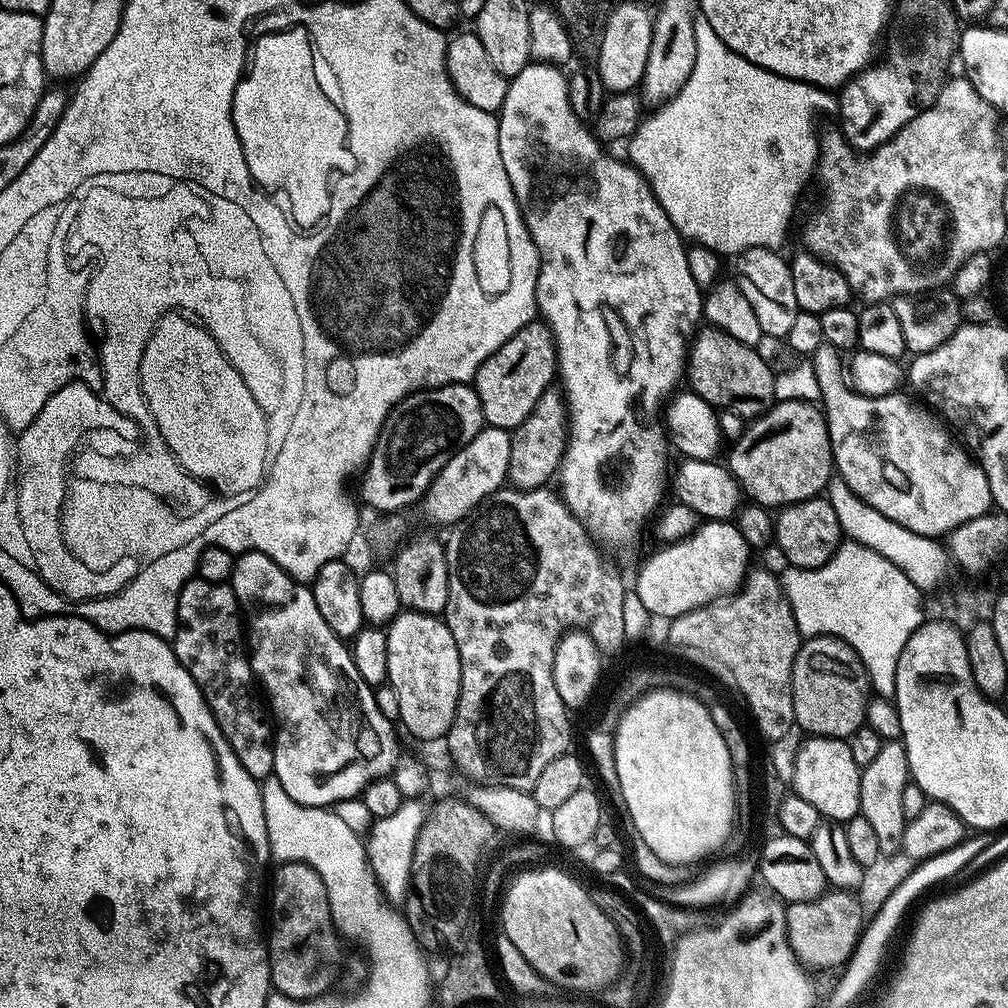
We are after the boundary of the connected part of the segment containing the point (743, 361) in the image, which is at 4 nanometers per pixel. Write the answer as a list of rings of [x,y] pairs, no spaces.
[[[706,326],[705,329],[695,338],[690,350],[690,358],[687,357],[686,368],[688,371],[688,382],[691,389],[703,398],[709,405],[718,410],[732,410],[746,420],[755,419],[768,411],[775,401],[775,371],[771,363],[764,361],[755,348],[746,346],[736,338],[730,337],[724,331]]]

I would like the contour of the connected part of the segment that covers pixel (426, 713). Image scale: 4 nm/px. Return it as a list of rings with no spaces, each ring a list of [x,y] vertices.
[[[401,610],[386,628],[388,683],[398,694],[399,723],[416,740],[447,737],[460,693],[460,659],[454,634],[440,616]]]

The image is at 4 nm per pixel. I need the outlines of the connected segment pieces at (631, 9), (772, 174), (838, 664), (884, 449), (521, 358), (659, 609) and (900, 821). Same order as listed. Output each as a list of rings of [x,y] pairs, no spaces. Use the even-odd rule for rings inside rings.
[[[620,4],[609,14],[594,60],[605,93],[631,93],[639,89],[646,70],[646,58],[650,58],[653,19],[653,13],[647,12],[640,4]]]
[[[694,15],[694,42],[698,46],[698,54],[694,58],[694,70],[690,78],[686,78],[686,86],[678,90],[674,99],[668,100],[665,104],[659,105],[652,117],[641,119],[636,128],[636,132],[627,141],[628,156],[632,167],[639,170],[646,178],[654,198],[666,210],[666,218],[674,222],[674,226],[684,237],[685,241],[692,244],[701,244],[710,250],[720,253],[724,258],[735,258],[741,252],[750,247],[766,247],[770,249],[783,249],[784,239],[788,236],[788,223],[792,220],[792,215],[796,212],[796,203],[800,200],[800,191],[808,184],[808,179],[813,179],[818,168],[818,157],[820,145],[818,143],[818,131],[816,132],[816,112],[835,113],[838,108],[838,100],[831,91],[823,88],[816,88],[813,84],[807,84],[801,80],[791,80],[785,76],[774,74],[746,58],[742,58],[706,22],[702,15]]]
[[[813,636],[801,643],[792,671],[792,701],[797,729],[805,728],[805,733],[813,736],[832,736],[836,740],[853,736],[857,730],[865,727],[864,711],[869,699],[868,672],[858,654],[846,641],[838,639],[837,636]]]
[[[899,392],[876,398],[876,440],[844,440],[844,444],[837,444],[833,449],[833,465],[849,490],[874,510],[919,536],[940,538],[964,522],[991,511],[989,482],[968,450],[952,440],[945,423],[923,403],[904,395]]]
[[[543,319],[531,320],[514,334],[486,362],[482,362],[474,377],[474,387],[482,402],[484,423],[489,428],[517,428],[534,410],[534,402],[557,379],[556,343]]]
[[[708,520],[701,523],[700,527],[691,532],[686,539],[661,549],[661,552],[654,553],[641,566],[634,583],[638,597],[642,598],[642,603],[652,618],[658,618],[658,616],[675,618],[700,608],[703,604],[709,604],[711,600],[719,600],[721,596],[735,592],[743,584],[744,577],[750,568],[750,563],[748,564],[750,549],[744,540],[744,534],[735,523],[727,520]]]
[[[886,740],[878,758],[870,762],[860,773],[860,815],[871,823],[878,838],[881,856],[894,855],[903,849],[903,834],[909,820],[902,814],[902,790],[910,783],[906,750],[900,740]]]

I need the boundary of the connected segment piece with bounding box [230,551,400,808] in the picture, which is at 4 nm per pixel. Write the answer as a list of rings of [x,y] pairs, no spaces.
[[[254,551],[235,557],[230,583],[241,613],[246,614],[247,631],[251,639],[252,636],[256,639],[256,645],[250,648],[252,675],[262,688],[264,683],[263,691],[274,713],[272,771],[278,782],[282,782],[282,790],[303,808],[327,808],[340,800],[359,797],[366,786],[391,777],[400,760],[400,744],[392,729],[395,728],[393,721],[378,710],[375,691],[362,682],[345,641],[326,626],[326,618],[322,618],[318,602],[314,602],[311,587],[295,580],[266,554]]]

